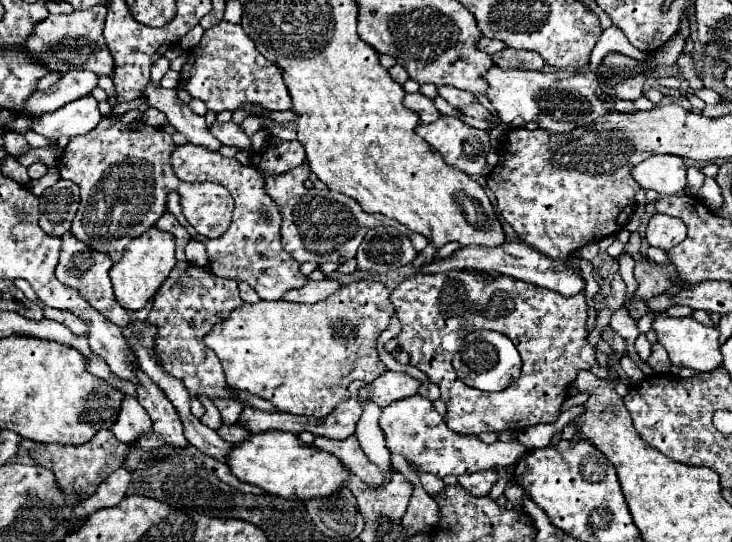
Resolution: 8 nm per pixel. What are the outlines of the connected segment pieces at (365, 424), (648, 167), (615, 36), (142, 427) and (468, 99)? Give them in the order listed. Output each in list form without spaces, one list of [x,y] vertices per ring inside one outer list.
[[[365,399],[361,419],[355,427],[355,437],[361,449],[365,451],[367,459],[377,467],[381,467],[381,473],[385,475],[385,483],[381,483],[381,487],[385,487],[395,471],[391,465],[391,453],[385,447],[385,435],[379,427],[379,417],[381,417],[381,407],[375,407],[371,399]]]
[[[653,155],[633,167],[631,175],[643,189],[655,189],[659,195],[675,195],[687,185],[687,165],[675,155]]]
[[[609,27],[601,33],[601,39],[597,41],[597,47],[591,53],[591,71],[597,69],[599,61],[609,53],[609,51],[621,51],[623,55],[629,55],[633,59],[645,59],[645,53],[641,53],[639,49],[635,49],[623,35],[623,31],[619,27]]]
[[[125,397],[117,423],[111,427],[113,435],[125,445],[135,445],[137,439],[141,435],[147,435],[151,429],[153,423],[147,411],[139,405],[139,401],[135,397]]]
[[[449,85],[437,87],[437,91],[439,91],[439,95],[447,103],[451,103],[457,109],[459,107],[465,107],[465,105],[471,105],[471,103],[477,103],[477,97],[473,93],[469,93],[469,91],[461,91],[461,89],[455,89],[455,87],[449,87]]]

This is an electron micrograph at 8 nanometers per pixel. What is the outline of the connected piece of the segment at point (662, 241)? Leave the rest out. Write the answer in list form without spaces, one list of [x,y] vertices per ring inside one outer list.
[[[655,213],[649,217],[645,239],[653,247],[669,251],[671,247],[675,247],[677,243],[681,243],[685,239],[685,233],[687,233],[687,227],[681,219],[669,217],[663,213]]]

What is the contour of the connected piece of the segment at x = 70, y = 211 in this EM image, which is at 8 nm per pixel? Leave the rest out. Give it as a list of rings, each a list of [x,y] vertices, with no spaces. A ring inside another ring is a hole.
[[[59,179],[47,187],[39,203],[39,227],[49,235],[63,235],[69,231],[75,211],[79,207],[79,187],[73,181]]]

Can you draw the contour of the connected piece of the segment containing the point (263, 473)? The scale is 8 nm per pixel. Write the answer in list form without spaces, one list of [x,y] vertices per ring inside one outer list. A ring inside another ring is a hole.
[[[285,431],[257,433],[245,443],[235,445],[229,455],[229,467],[237,479],[253,483],[271,495],[293,501],[327,499],[339,493],[339,489],[347,485],[351,475],[349,471],[345,471],[345,467],[341,467],[337,457],[331,457],[327,451],[321,451],[315,445],[303,445],[297,435]]]

